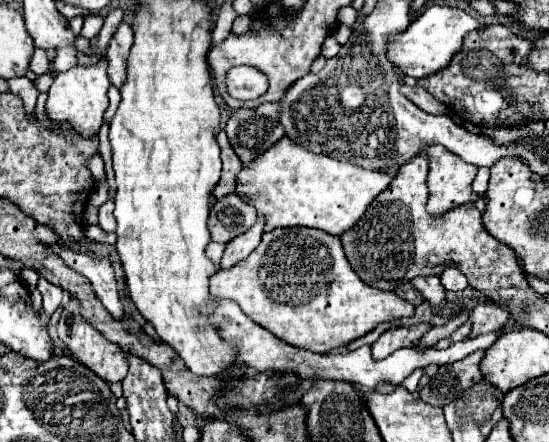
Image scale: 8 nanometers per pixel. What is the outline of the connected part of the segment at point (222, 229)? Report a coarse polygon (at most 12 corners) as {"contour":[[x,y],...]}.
{"contour":[[238,195],[210,209],[212,241],[228,243],[256,223],[256,211]]}

